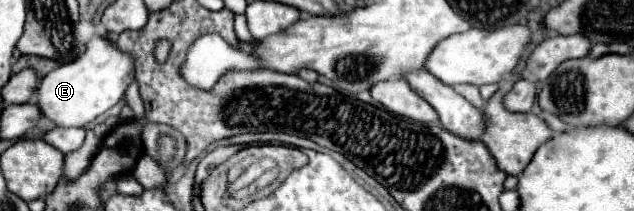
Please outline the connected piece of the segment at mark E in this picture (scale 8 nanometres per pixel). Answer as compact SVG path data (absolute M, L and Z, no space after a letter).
M93 35L87 43L87 51L73 63L61 65L47 73L37 89L41 115L53 121L57 127L85 127L107 109L111 109L133 81L135 67L129 53L119 51L105 35Z

